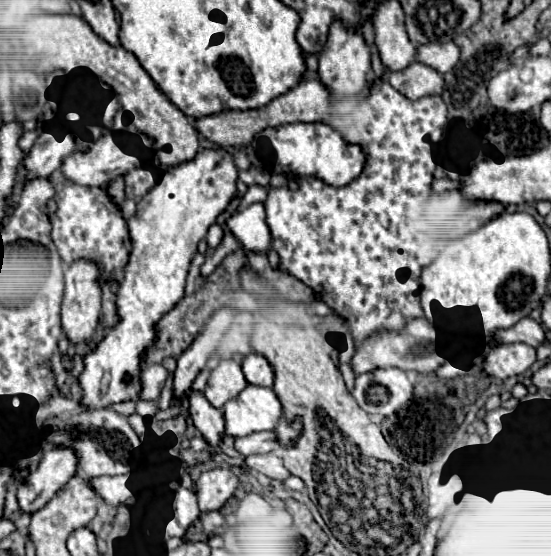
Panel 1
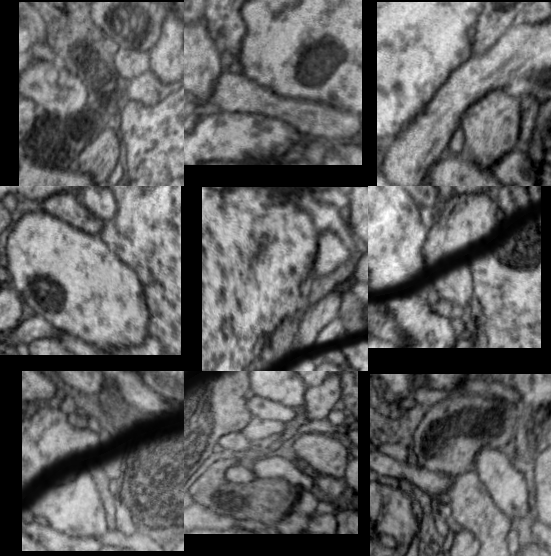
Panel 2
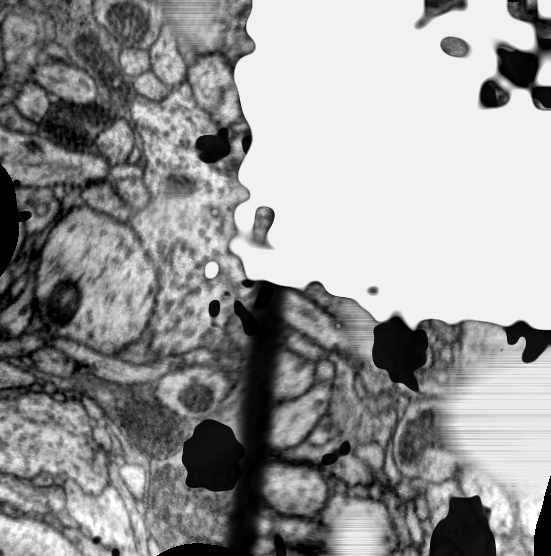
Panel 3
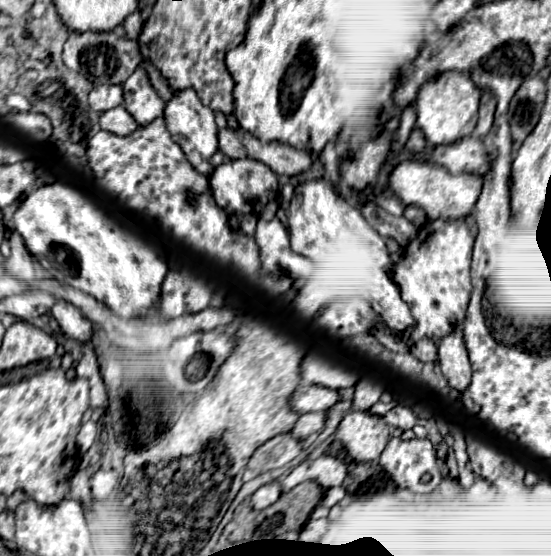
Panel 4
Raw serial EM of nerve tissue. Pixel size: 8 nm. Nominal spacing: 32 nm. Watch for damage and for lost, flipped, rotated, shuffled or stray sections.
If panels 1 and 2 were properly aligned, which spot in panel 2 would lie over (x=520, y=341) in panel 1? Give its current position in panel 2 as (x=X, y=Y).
(x=44, y=338)

